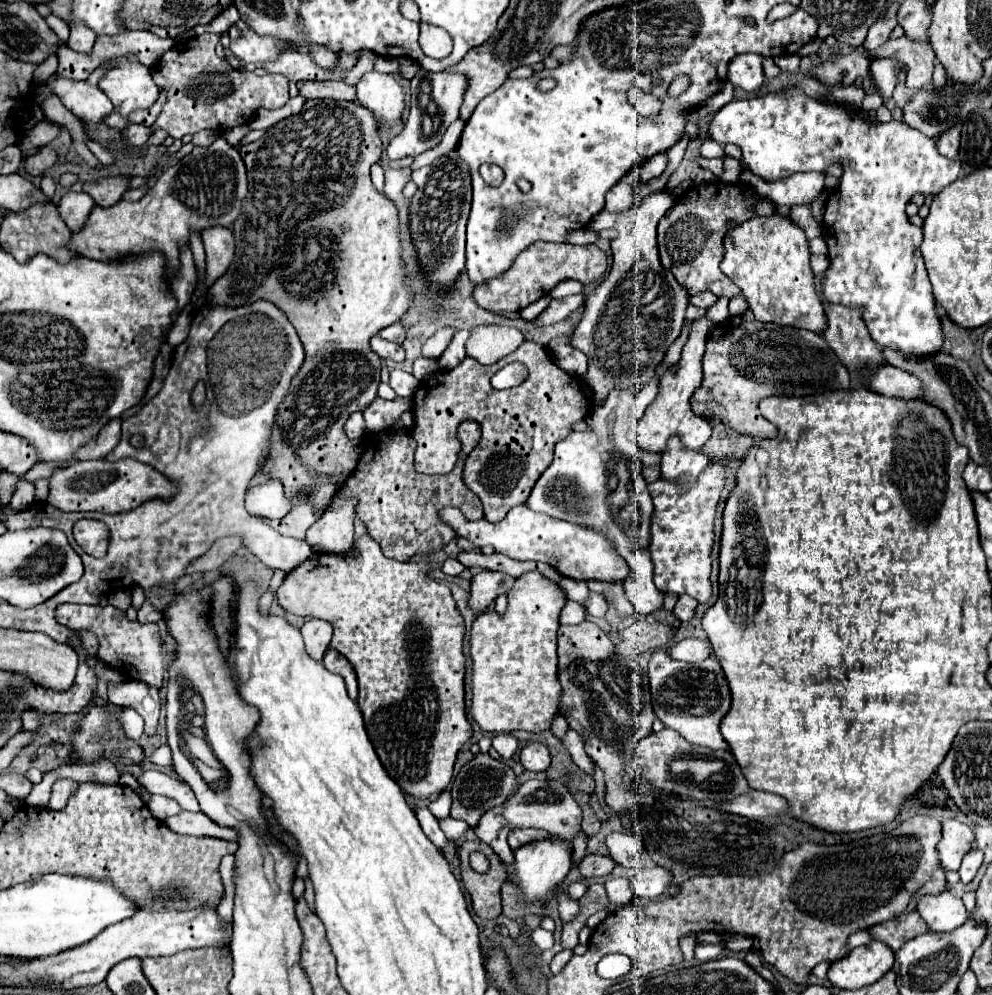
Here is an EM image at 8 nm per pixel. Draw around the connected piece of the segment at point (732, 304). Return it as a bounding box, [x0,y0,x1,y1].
[729,294,747,316]

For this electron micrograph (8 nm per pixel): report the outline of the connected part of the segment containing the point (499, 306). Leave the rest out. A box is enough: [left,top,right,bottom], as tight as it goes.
[471,242,607,312]

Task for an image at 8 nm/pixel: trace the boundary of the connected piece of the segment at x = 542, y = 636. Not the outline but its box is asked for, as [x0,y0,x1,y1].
[471,572,565,734]

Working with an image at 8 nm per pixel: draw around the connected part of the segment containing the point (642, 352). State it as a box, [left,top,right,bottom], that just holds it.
[569,186,689,402]

